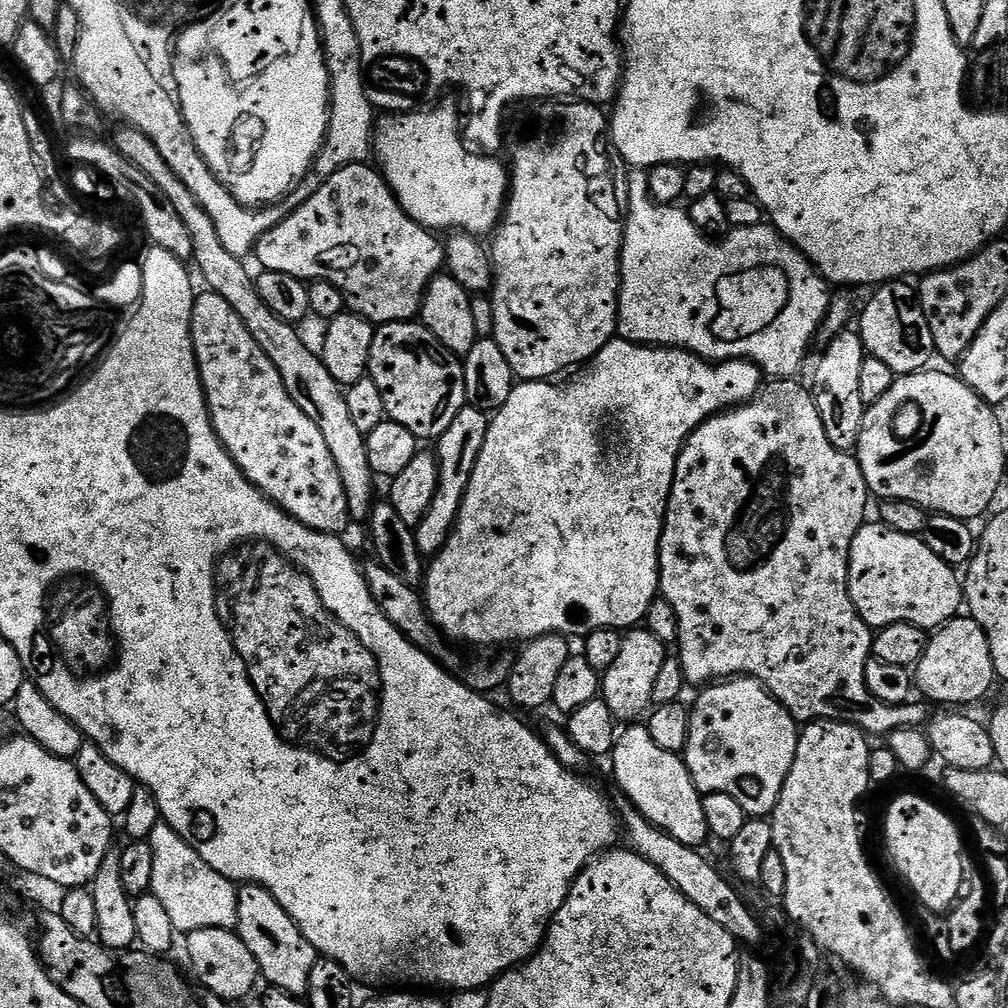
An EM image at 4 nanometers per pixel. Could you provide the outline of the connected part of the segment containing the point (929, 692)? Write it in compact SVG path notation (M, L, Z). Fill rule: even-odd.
M960 614L948 621L943 628L937 628L931 633L926 654L922 654L920 661L914 669L914 684L925 701L936 704L948 704L944 706L964 706L960 704L976 704L992 688L992 683L997 683L998 677L994 670L994 662L990 654L990 642L978 626L978 622L971 615Z

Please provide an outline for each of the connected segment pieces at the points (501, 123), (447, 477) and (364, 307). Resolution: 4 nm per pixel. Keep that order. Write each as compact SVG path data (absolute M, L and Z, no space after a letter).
M548 92L550 99L537 99L535 96L528 96L527 98L513 98L507 100L502 106L494 106L490 109L490 121L492 120L492 148L491 151L496 154L506 150L512 156L512 164L510 160L510 195L506 201L504 215L494 233L491 237L492 244L490 243L490 255L492 258L492 291L490 299L494 306L494 330L492 336L498 347L502 350L502 354L506 354L506 362L510 362L512 367L513 377L517 381L523 382L525 380L546 380L551 381L559 372L567 373L569 370L575 369L577 366L583 366L591 360L592 355L598 350L602 350L602 346L606 346L617 335L616 319L618 318L618 306L620 305L620 247L624 241L624 221L628 216L629 204L629 186L628 186L628 168L624 160L617 152L616 145L613 144L610 137L610 122L604 116L599 107L587 102L579 102L579 97L575 93L567 92Z
M471 406L458 410L458 418L450 422L450 426L438 437L438 446L434 451L440 467L440 477L434 498L426 510L420 523L416 525L416 541L420 555L425 558L437 556L444 549L453 528L456 527L456 517L460 515L460 507L464 501L466 490L470 486L470 478L474 474L474 466L478 462L478 454L482 454L482 442L486 442L489 413Z
M365 162L346 166L342 170L338 170L338 174L326 178L326 182L322 182L322 186L318 186L315 194L306 198L306 202L302 202L302 206L298 206L298 210L294 210L286 218L282 218L282 222L278 222L278 226L274 226L274 230L266 230L266 234L262 234L262 238L258 238L254 249L254 260L261 264L259 267L265 272L290 274L290 278L298 278L305 282L321 280L338 286L338 290L342 290L347 307L354 310L355 315L371 320L373 325L398 324L412 322L419 317L420 308L424 305L424 295L430 282L441 275L442 269L445 267L444 246L441 237L436 236L439 235L435 231L423 228L421 224L414 222L414 218L410 218L410 214L406 214L406 210L402 210L398 198L390 190L390 186L383 176L371 163Z

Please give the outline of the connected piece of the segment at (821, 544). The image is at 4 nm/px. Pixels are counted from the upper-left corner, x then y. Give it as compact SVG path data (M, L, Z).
M776 378L765 383L747 404L726 412L719 412L704 424L698 425L689 436L676 463L676 480L668 499L668 513L664 516L664 533L660 539L659 595L674 606L678 614L678 659L682 674L689 685L707 686L729 678L758 680L764 689L794 717L797 722L813 720L841 720L858 726L869 737L887 738L894 730L927 725L929 705L924 702L887 704L878 702L866 686L866 662L872 651L873 629L857 612L848 593L848 555L854 534L866 522L870 493L862 474L862 466L855 455L838 450L826 438L826 426L818 414L816 399L796 378Z

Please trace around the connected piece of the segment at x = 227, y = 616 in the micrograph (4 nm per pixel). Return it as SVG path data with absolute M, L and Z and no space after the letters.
M256 542L245 547L241 552L244 552L241 556L229 554L219 561L216 609L220 615L220 621L224 623L224 627L232 636L233 646L236 647L238 654L244 660L244 665L248 668L248 677L256 687L256 693L260 696L260 701L264 704L264 709L267 710L272 724L276 727L280 737L287 740L288 743L308 748L311 752L317 752L318 755L326 757L327 760L343 762L352 759L353 756L361 755L364 749L371 744L376 733L376 721L380 719L380 667L377 666L372 651L345 624L338 622L330 610L326 610L320 592L308 577L307 572L297 568L271 544Z

